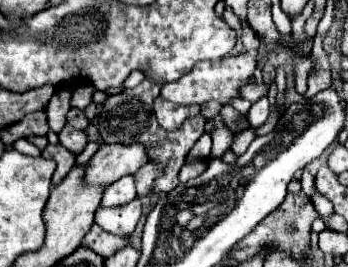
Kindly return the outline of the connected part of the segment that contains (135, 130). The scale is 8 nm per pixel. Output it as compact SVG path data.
M144 79L138 87L120 91L120 93L108 97L102 105L102 111L100 111L102 119L98 119L96 127L98 127L102 143L122 143L122 145L140 143L140 145L144 145L146 153L148 153L148 161L164 165L164 175L160 175L154 181L152 191L154 193L170 193L178 185L178 171L184 165L186 153L204 135L206 119L202 115L190 117L188 121L184 121L184 125L178 131L164 131L162 127L154 127L152 103L158 95L160 95L160 85L154 85L150 79Z

